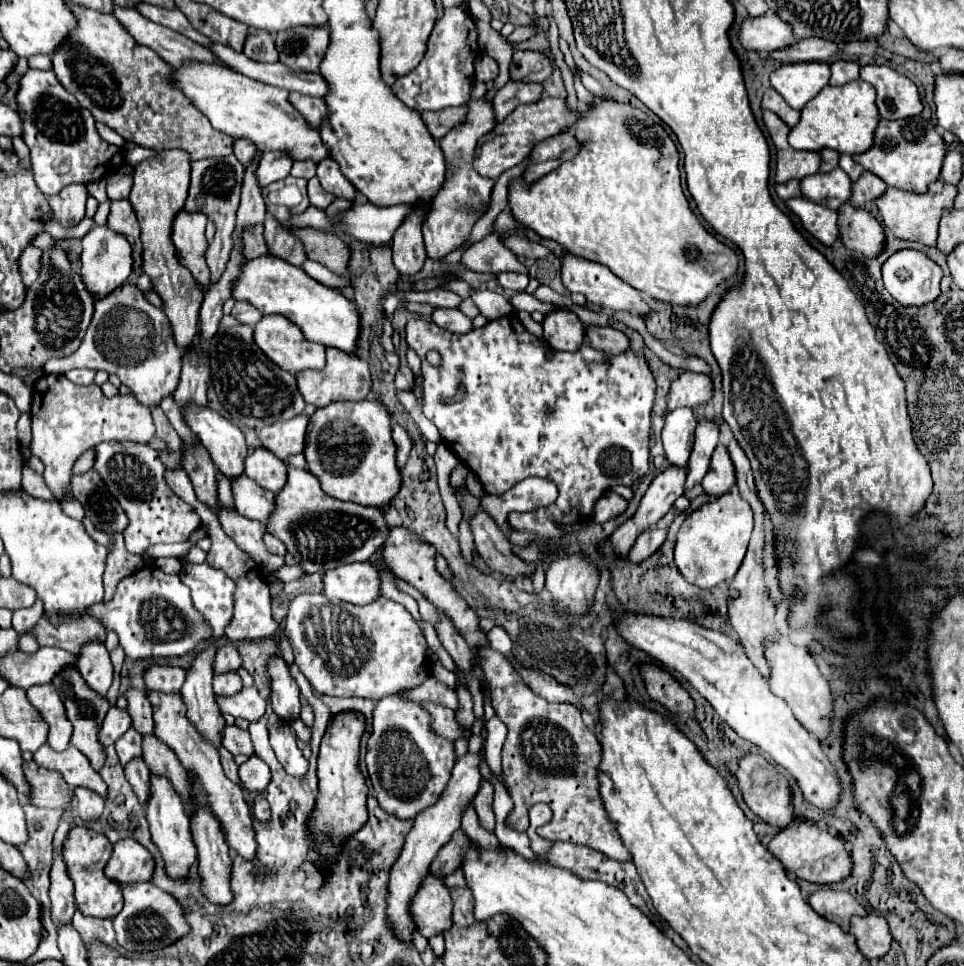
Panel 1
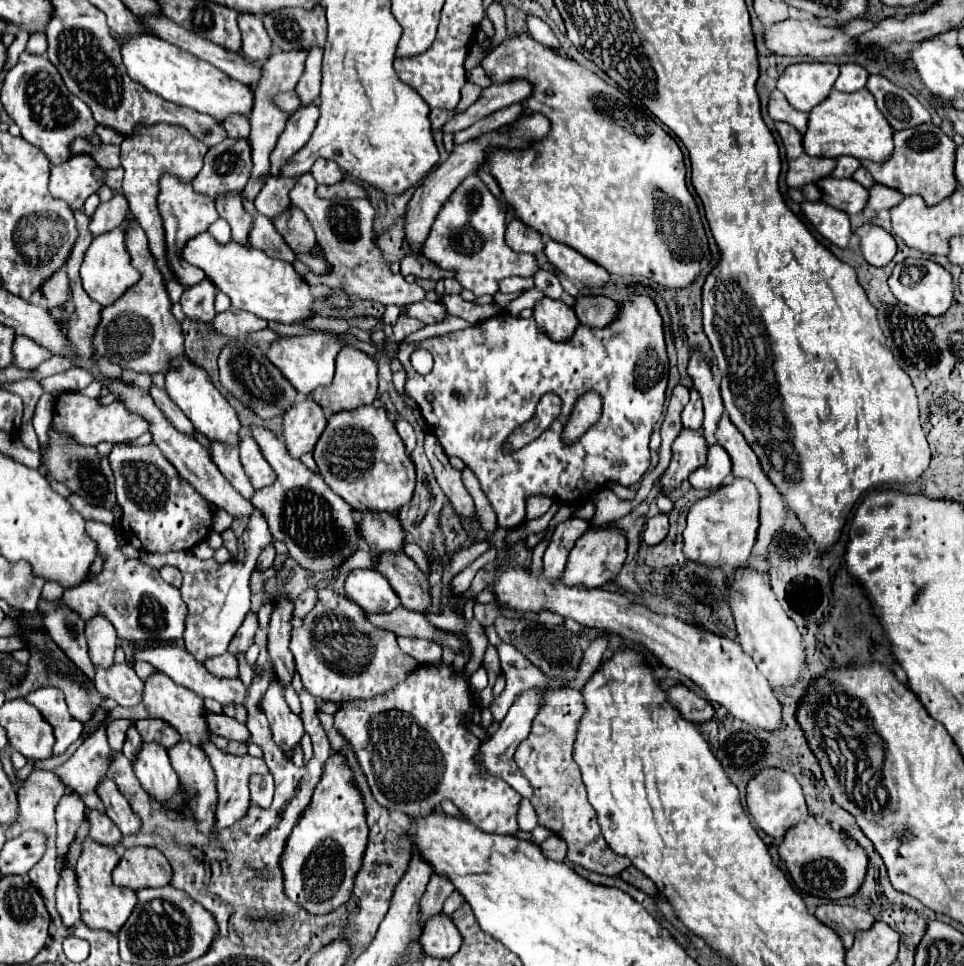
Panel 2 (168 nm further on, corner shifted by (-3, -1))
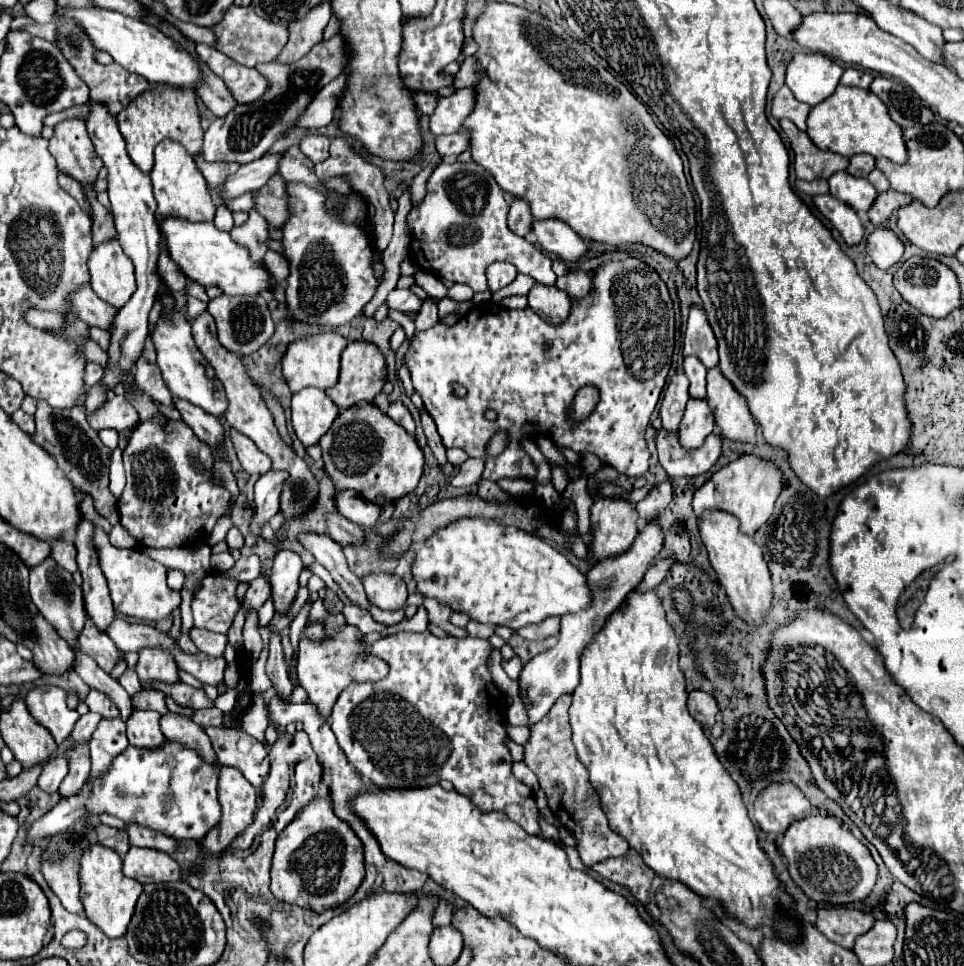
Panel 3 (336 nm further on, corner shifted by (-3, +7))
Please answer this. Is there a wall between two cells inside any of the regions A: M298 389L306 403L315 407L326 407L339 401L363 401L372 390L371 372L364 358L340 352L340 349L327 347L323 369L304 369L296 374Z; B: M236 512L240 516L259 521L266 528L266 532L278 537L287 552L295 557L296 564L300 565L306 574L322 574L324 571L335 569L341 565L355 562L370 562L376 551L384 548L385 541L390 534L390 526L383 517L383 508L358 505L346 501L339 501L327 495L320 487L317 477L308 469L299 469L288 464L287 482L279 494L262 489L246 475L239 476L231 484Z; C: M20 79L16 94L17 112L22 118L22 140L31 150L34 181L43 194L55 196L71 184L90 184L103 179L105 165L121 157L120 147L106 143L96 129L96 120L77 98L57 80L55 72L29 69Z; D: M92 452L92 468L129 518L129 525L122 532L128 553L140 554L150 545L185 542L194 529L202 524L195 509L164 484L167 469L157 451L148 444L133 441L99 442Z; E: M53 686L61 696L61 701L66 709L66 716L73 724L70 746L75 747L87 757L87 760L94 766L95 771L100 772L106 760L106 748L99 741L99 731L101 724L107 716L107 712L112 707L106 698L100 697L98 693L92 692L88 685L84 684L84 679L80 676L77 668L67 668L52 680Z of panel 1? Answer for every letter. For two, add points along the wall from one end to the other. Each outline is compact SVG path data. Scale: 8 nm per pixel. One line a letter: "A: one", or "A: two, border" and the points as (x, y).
A: one
B: two, border (276, 494), (274, 511), (266, 526)
C: one
D: one
E: one

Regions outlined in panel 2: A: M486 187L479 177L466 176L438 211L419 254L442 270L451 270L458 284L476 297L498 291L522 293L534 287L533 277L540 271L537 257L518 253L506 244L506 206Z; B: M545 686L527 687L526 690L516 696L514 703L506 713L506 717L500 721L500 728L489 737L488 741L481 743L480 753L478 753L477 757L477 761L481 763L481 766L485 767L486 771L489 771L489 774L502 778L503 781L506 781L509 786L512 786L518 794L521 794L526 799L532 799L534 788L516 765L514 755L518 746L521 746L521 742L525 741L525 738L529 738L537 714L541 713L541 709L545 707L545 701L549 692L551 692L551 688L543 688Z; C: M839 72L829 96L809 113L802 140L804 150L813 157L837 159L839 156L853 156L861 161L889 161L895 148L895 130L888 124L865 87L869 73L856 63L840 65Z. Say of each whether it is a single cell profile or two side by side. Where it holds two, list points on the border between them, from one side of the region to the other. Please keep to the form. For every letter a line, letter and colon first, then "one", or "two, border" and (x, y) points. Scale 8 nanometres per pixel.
A: two, border (532, 278), (521, 276), (504, 277), (497, 284), (498, 290)
B: one
C: two, border (865, 87), (851, 92), (833, 89)

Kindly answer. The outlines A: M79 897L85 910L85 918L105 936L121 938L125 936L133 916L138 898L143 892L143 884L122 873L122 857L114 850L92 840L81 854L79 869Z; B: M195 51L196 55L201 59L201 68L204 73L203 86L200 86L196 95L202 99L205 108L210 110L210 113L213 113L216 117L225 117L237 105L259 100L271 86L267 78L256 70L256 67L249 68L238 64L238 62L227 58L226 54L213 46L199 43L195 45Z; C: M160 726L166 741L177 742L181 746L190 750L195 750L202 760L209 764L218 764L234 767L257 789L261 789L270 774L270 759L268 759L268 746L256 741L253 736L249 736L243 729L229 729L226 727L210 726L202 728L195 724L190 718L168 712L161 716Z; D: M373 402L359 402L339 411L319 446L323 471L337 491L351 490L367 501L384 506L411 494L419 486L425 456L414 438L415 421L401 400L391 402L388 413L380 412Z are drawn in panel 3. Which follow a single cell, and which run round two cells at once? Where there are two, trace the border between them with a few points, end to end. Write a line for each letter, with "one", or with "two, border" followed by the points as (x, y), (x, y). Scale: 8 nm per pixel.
A: one
B: two, border (201, 62), (204, 62), (223, 81), (239, 104)
C: two, border (205, 729), (205, 733), (216, 755), (217, 763)
D: two, border (388, 413), (387, 415), (391, 419), (413, 437)

